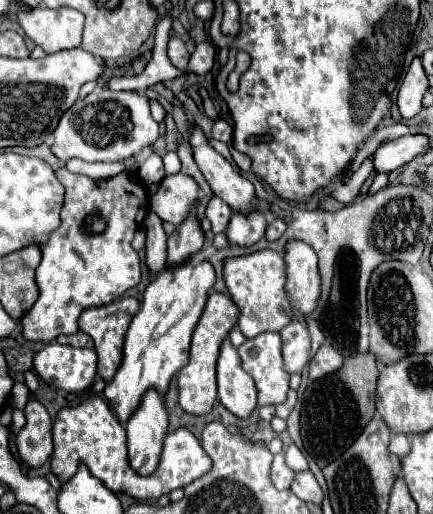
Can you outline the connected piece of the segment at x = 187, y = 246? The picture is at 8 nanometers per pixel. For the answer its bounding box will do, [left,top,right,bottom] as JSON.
[167,207,203,267]

